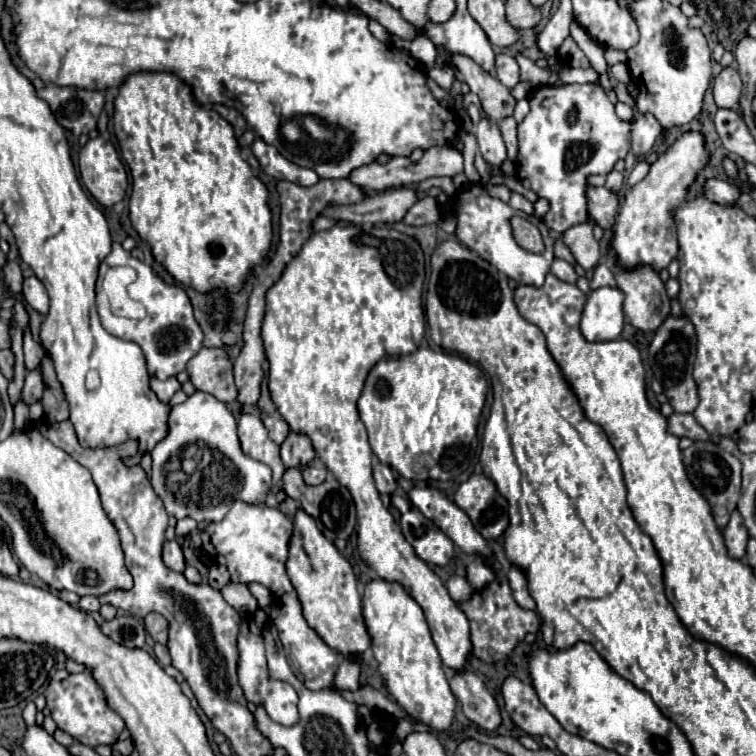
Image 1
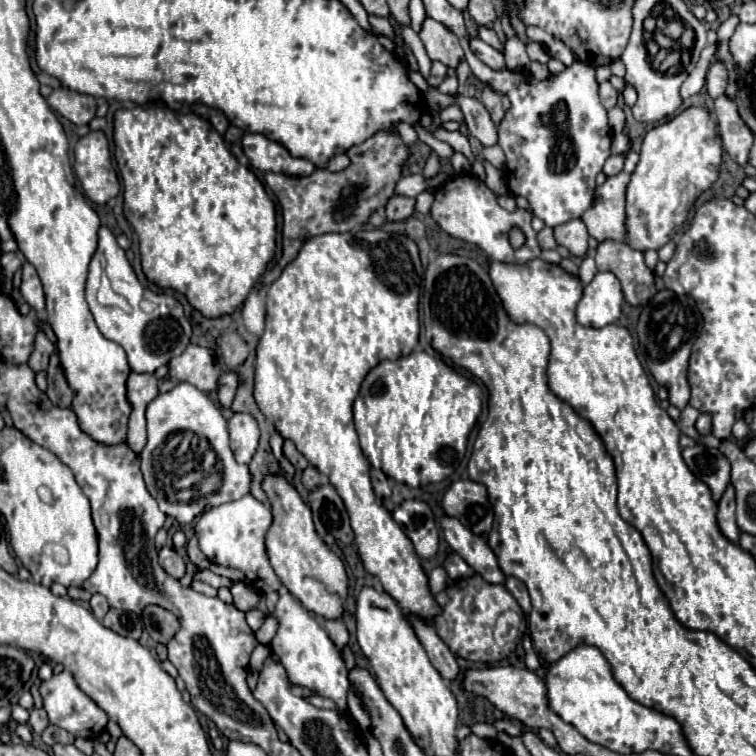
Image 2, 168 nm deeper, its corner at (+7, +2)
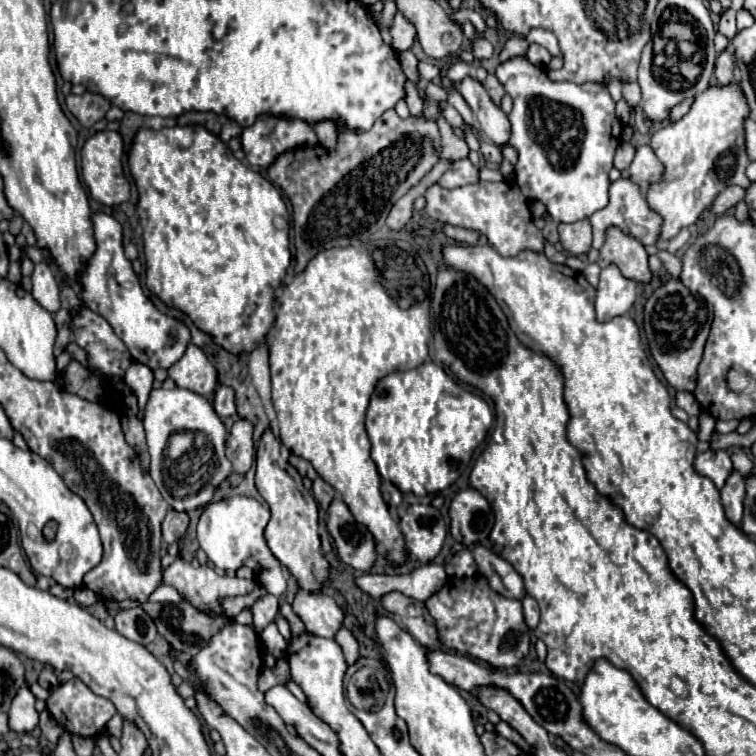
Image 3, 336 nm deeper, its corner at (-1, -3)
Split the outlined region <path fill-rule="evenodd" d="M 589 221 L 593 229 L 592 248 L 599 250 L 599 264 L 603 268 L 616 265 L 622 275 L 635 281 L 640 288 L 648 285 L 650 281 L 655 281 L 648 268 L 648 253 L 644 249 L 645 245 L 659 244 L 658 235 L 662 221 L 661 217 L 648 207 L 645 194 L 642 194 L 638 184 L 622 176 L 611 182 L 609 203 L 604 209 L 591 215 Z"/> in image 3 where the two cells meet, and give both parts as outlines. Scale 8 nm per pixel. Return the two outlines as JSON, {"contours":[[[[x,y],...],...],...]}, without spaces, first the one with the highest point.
{"contours":[[[[620,176],[619,179],[611,182],[609,203],[604,209],[600,209],[591,215],[589,221],[593,229],[593,249],[600,250],[603,248],[603,243],[606,240],[606,230],[610,229],[610,227],[617,227],[626,235],[634,237],[642,245],[656,246],[659,244],[658,235],[662,224],[661,217],[648,207],[645,194],[642,194],[638,184],[634,183],[630,178]]],[[[610,227],[606,230],[603,248],[599,250],[599,264],[603,268],[616,265],[622,275],[635,281],[638,287],[642,288],[642,285],[655,281],[648,268],[648,253],[644,249],[645,245],[634,237],[626,235],[617,227]]]]}

